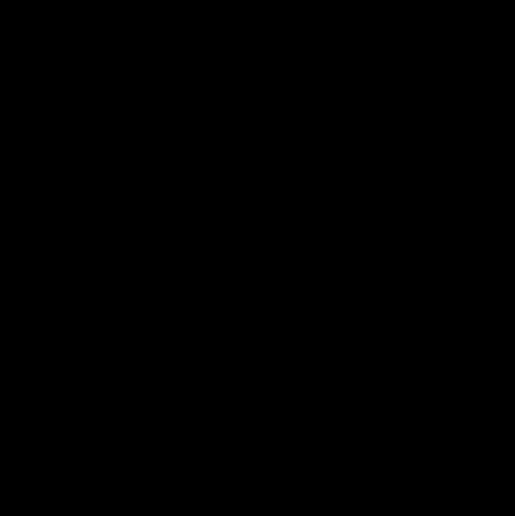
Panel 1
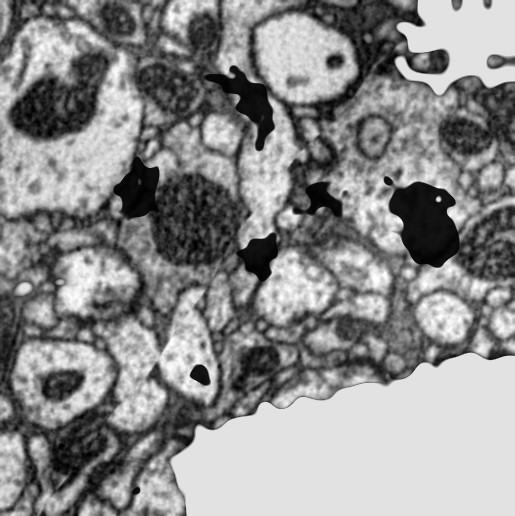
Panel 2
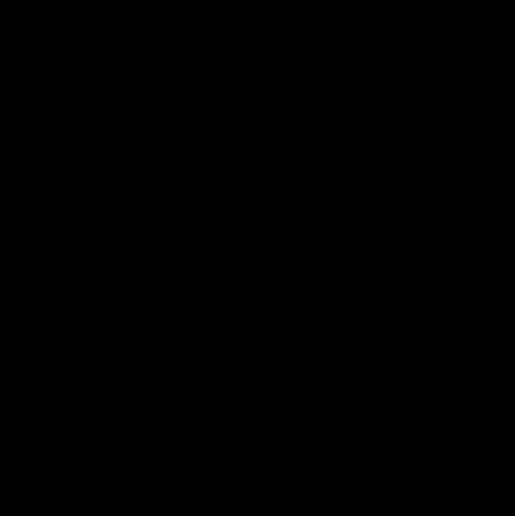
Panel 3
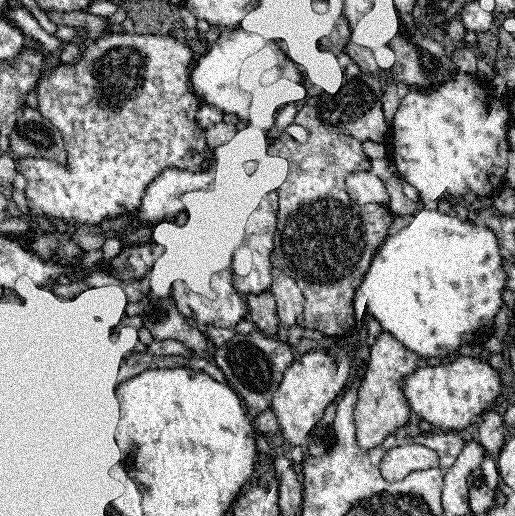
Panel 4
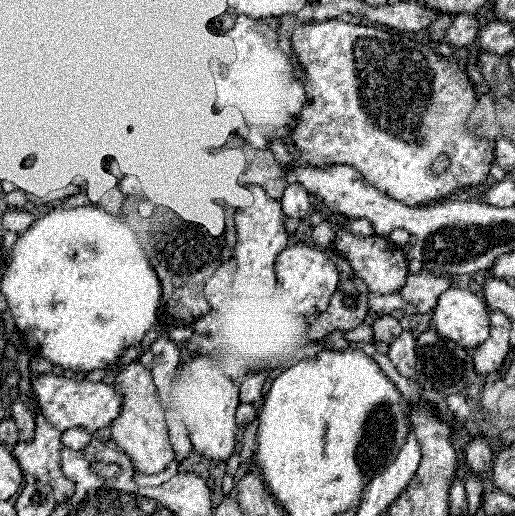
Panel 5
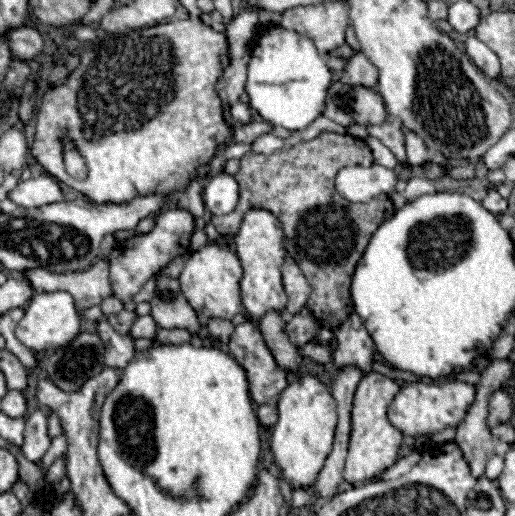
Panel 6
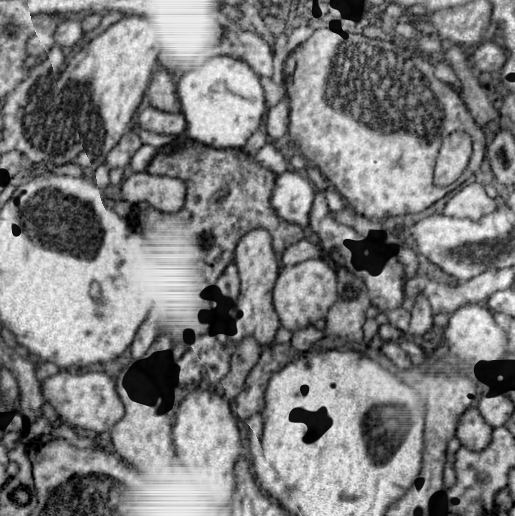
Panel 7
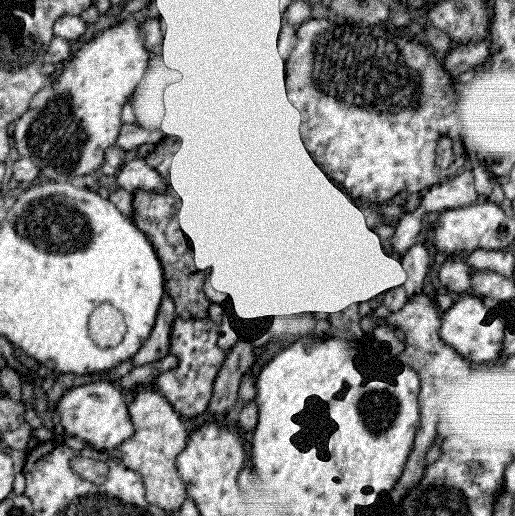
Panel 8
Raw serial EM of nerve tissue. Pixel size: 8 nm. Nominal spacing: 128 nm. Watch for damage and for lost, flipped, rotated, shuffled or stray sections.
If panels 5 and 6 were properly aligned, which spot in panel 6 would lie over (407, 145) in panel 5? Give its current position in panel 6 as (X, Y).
(107, 145)

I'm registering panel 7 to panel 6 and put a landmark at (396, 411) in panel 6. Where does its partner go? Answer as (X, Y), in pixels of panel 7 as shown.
(113, 400)

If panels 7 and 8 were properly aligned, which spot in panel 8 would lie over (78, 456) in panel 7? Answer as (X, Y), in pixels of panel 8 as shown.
(83, 467)

